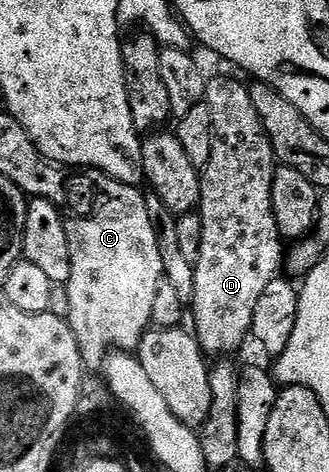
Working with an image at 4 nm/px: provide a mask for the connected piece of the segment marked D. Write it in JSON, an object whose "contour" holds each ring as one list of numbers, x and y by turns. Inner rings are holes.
{"contour":[[216,77,207,82,204,87,203,104,210,107,210,127,214,127,214,147,210,151,210,163,202,166,200,174,200,204,198,212,202,219,202,251,198,251,198,259,194,266,194,295,190,306,190,321,196,324,194,336,205,354,212,359,228,359,244,345,244,340,249,340,252,332,252,320,254,319,254,306,258,303,259,296,266,289,267,284,281,272,286,261,286,245,278,231,278,223,274,219,274,207,272,206,272,177,277,171,278,162,270,139,262,127,262,119,258,119,258,111,254,111,254,99,250,99,250,88,232,77]]}

